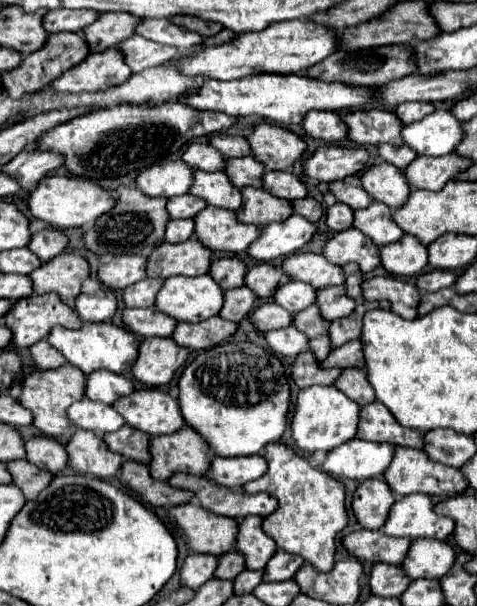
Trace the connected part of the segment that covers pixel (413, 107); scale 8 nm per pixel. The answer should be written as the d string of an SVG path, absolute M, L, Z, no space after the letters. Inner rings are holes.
M404 102L394 110L398 114L398 120L402 124L412 124L416 120L422 120L424 116L434 112L434 106L428 102Z

